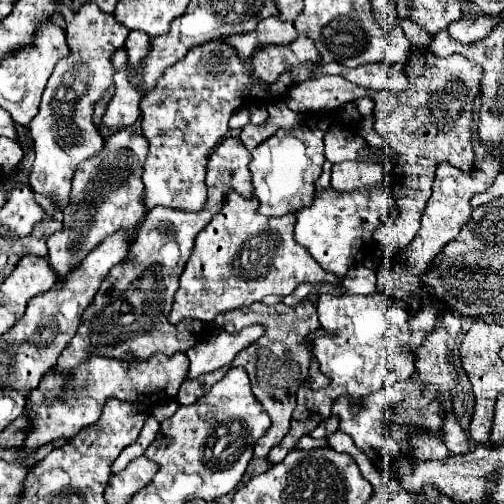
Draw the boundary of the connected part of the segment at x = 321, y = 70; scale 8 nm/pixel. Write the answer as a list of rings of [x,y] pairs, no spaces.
[[[326,63],[312,71],[310,79],[320,75],[342,75],[344,79],[368,87],[368,89],[390,89],[390,91],[404,91],[408,79],[404,75],[404,65],[396,63],[392,69],[386,69],[382,63],[366,63],[356,69],[350,69],[340,63]]]

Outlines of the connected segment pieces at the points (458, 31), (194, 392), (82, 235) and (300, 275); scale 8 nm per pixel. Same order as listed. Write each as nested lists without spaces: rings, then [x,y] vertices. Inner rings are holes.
[[[462,17],[456,23],[452,23],[452,27],[448,27],[448,33],[452,39],[460,41],[460,43],[472,43],[476,39],[482,39],[488,35],[488,31],[492,31],[494,23],[500,23],[502,19],[498,17]]]
[[[230,367],[216,369],[216,371],[212,371],[212,373],[200,375],[200,377],[196,377],[196,379],[184,381],[184,383],[180,385],[178,395],[176,395],[178,405],[192,405],[192,403],[196,403],[196,401],[198,401],[198,399],[200,399],[216,381],[220,381],[220,379],[226,375],[228,369],[230,369]]]
[[[126,129],[116,131],[106,139],[100,155],[86,159],[72,179],[72,203],[64,213],[64,231],[58,231],[48,239],[48,261],[56,269],[58,277],[64,277],[68,269],[76,267],[100,241],[120,229],[132,233],[132,229],[144,219],[144,185],[140,183],[140,171],[148,153],[148,141],[140,133]]]
[[[228,191],[222,211],[200,231],[196,247],[188,259],[188,267],[174,293],[174,305],[168,321],[172,325],[182,319],[198,319],[212,323],[220,311],[252,305],[266,295],[290,295],[300,283],[340,283],[340,279],[324,271],[304,247],[294,239],[296,215],[264,217],[258,213],[258,199]]]

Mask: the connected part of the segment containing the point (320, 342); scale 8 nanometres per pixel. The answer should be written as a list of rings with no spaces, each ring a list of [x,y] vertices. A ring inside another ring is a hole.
[[[384,293],[374,295],[322,295],[318,303],[318,319],[326,331],[336,331],[334,337],[316,339],[314,355],[320,363],[320,371],[330,377],[330,387],[324,391],[312,391],[310,387],[298,389],[298,405],[294,409],[292,427],[288,435],[270,451],[268,461],[280,463],[296,445],[302,435],[308,435],[328,415],[324,407],[332,405],[340,395],[362,399],[380,387],[392,385],[400,379],[410,379],[414,373],[414,355],[404,349],[410,339],[410,305]]]

